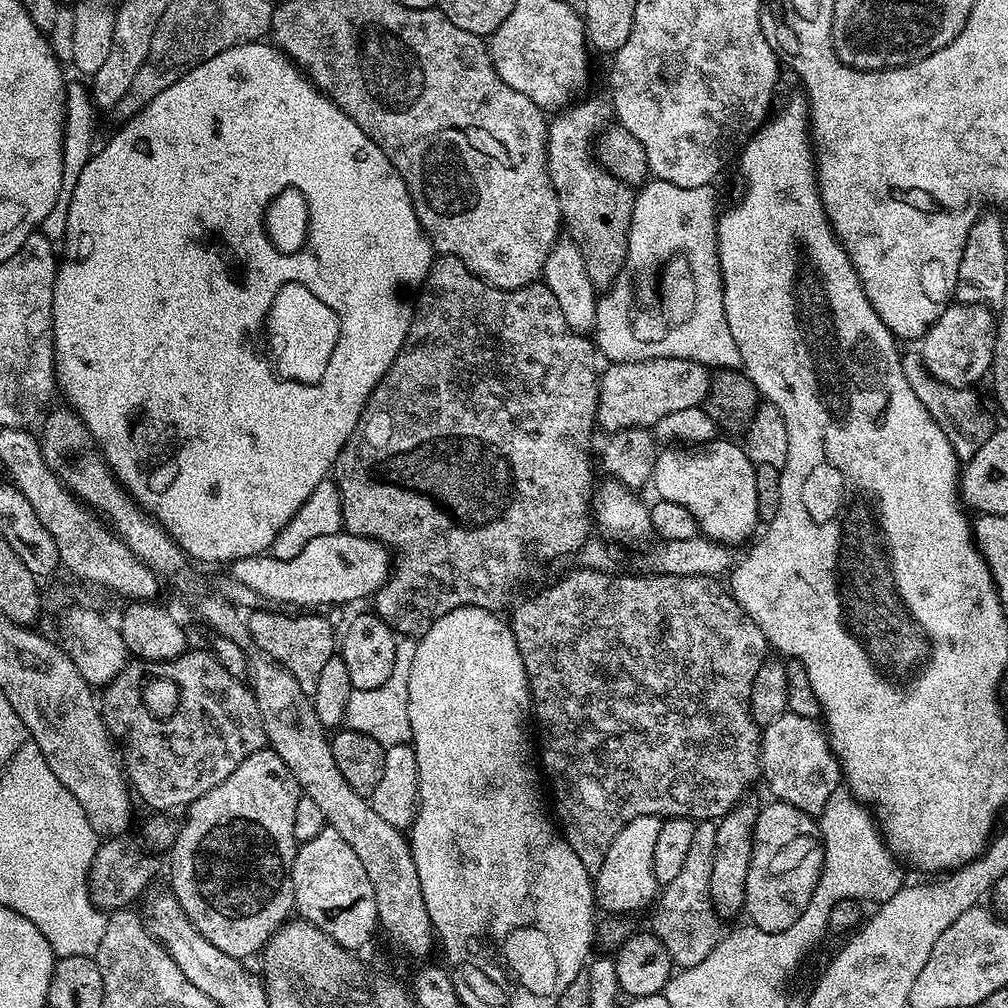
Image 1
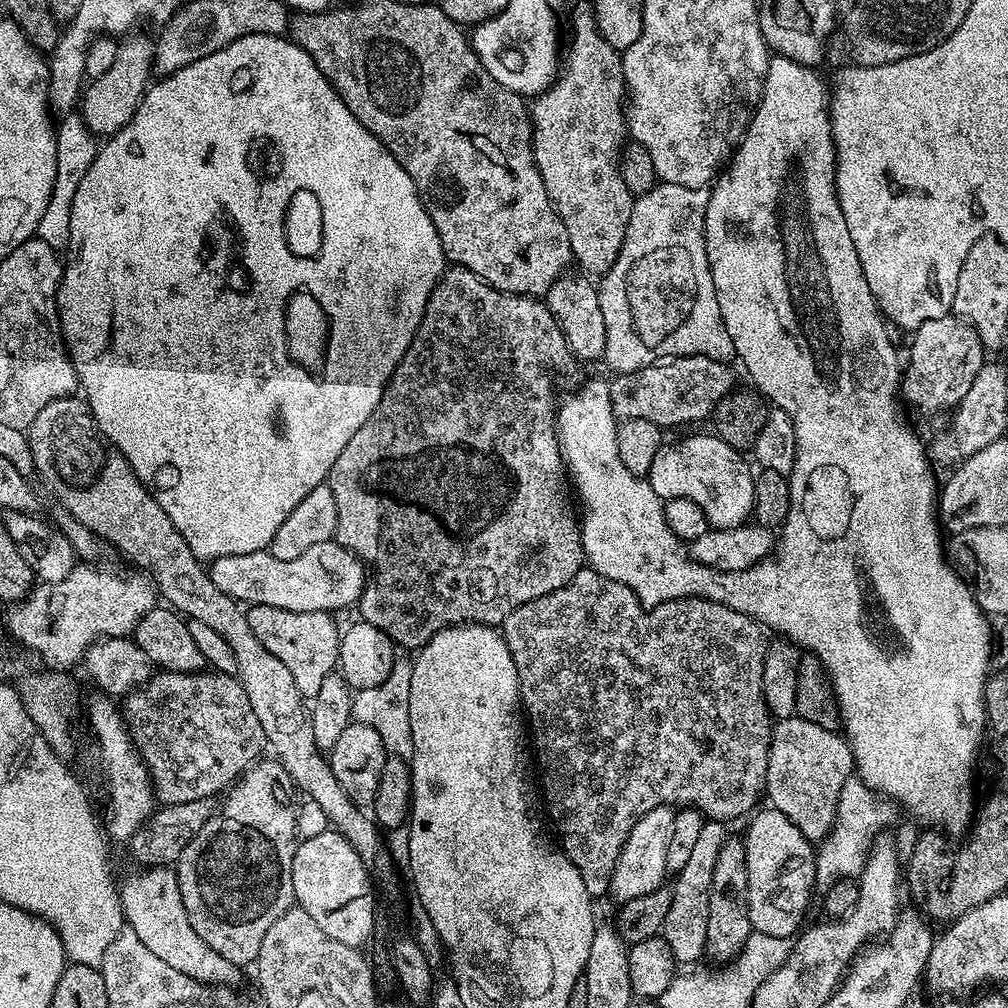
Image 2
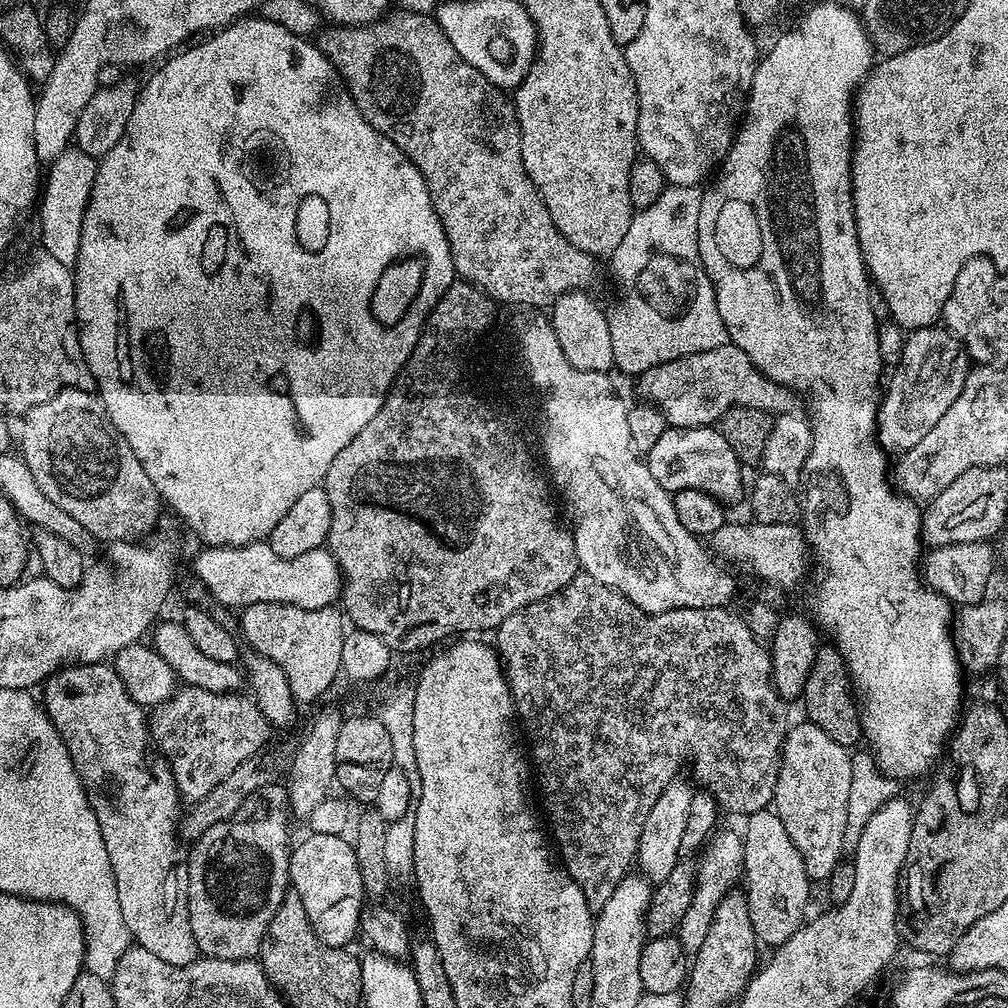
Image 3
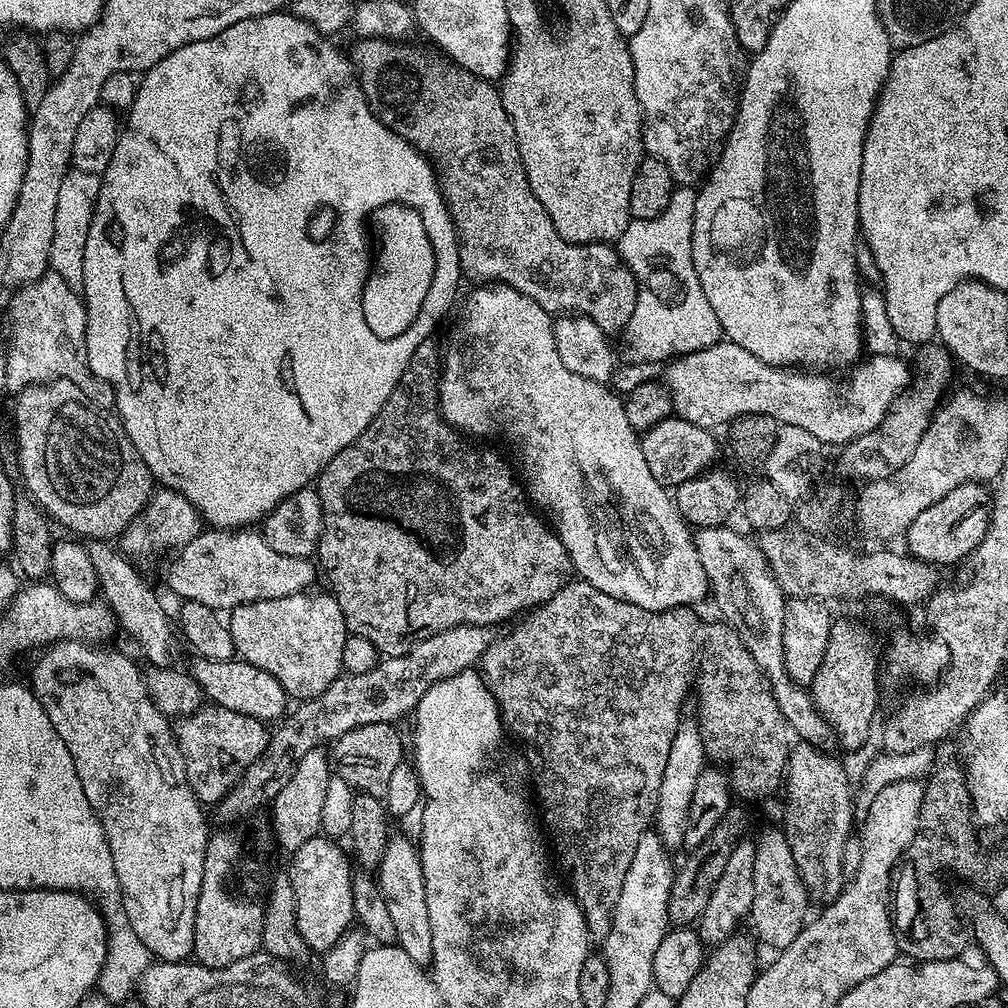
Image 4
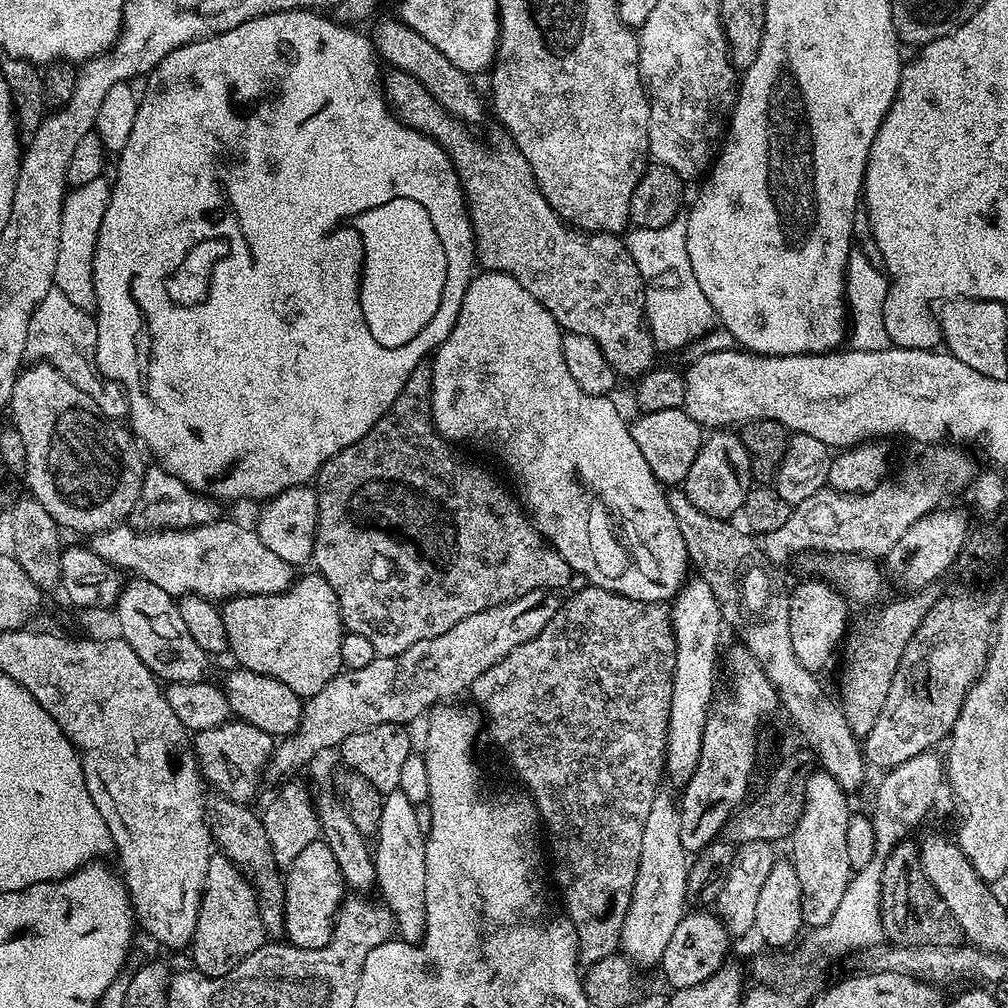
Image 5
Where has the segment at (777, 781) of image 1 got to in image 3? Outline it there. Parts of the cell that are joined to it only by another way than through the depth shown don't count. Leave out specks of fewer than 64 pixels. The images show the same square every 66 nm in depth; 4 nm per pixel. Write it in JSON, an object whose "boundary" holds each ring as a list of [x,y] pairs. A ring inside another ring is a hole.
{"boundary":[[[793,723],[784,739],[772,804],[776,815],[782,818],[782,826],[786,826],[786,834],[790,834],[802,854],[809,881],[827,882],[842,860],[840,851],[846,848],[846,806],[850,802],[853,753],[834,742],[818,725],[803,723]]]}

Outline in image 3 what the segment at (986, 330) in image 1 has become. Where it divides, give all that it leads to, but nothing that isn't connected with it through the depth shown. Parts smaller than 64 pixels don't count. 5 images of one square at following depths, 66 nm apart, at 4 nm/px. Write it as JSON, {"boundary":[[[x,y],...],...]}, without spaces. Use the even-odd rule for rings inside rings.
{"boundary":[[[943,326],[918,328],[907,333],[904,348],[900,352],[900,360],[891,369],[892,381],[887,381],[882,392],[880,407],[876,416],[876,436],[879,443],[889,453],[903,454],[918,446],[922,438],[950,410],[950,406],[962,394],[962,386],[966,386],[966,378],[970,361],[968,353],[958,346],[951,332]]]}

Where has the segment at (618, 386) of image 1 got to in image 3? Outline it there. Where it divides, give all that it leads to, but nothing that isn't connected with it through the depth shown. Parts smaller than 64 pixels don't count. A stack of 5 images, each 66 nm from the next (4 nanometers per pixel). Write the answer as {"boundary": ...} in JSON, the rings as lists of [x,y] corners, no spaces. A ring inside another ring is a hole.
{"boundary":[[[731,342],[721,343],[720,347],[714,350],[674,358],[670,362],[654,366],[640,373],[638,383],[640,383],[639,399],[653,404],[674,428],[707,428],[715,425],[732,408],[753,408],[779,414],[793,411],[798,403],[792,389],[784,388],[770,378],[766,378],[756,369],[754,362],[750,362],[748,355],[738,350]]]}

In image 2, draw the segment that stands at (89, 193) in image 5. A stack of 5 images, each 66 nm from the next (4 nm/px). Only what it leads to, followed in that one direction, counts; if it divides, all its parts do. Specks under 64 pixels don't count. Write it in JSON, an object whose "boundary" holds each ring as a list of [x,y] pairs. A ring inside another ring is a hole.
{"boundary":[[[68,114],[59,121],[56,134],[56,173],[54,174],[54,190],[50,194],[50,202],[46,202],[46,214],[42,214],[42,222],[38,222],[36,236],[46,246],[57,250],[67,249],[70,242],[71,207],[74,206],[75,194],[86,172],[94,162],[98,151],[97,137],[86,126],[83,116]]]}

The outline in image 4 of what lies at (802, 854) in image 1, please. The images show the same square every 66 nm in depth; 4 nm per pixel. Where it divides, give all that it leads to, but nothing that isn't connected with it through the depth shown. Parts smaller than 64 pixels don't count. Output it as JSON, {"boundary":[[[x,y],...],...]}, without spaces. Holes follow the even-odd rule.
{"boundary":[[[779,827],[766,829],[760,840],[755,841],[755,846],[754,902],[750,921],[752,920],[752,928],[756,931],[755,939],[761,945],[769,944],[773,950],[779,950],[790,946],[790,942],[794,942],[794,938],[798,938],[798,934],[804,929],[810,907],[808,891],[804,889],[794,854],[790,854],[790,846]]]}

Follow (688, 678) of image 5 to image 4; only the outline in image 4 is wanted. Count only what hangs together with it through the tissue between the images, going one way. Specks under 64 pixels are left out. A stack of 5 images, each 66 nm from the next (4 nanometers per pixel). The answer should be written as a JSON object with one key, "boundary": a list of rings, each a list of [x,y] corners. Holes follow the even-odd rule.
{"boundary":[[[685,719],[670,746],[670,758],[666,758],[666,774],[662,778],[654,817],[655,831],[660,833],[660,841],[669,850],[675,850],[676,847],[679,849],[683,845],[686,818],[690,814],[690,802],[694,798],[694,785],[698,783],[698,774],[702,774],[705,767],[706,745],[699,723],[695,719]]]}

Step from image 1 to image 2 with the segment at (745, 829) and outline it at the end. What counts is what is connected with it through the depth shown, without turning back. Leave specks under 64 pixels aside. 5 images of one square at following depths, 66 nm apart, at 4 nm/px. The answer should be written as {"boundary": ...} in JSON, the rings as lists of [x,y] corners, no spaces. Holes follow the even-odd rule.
{"boundary":[[[729,835],[724,841],[722,850],[718,850],[718,863],[714,866],[714,878],[708,891],[708,913],[706,914],[706,952],[710,957],[720,960],[716,962],[731,962],[742,950],[746,938],[754,929],[750,922],[750,878],[746,866],[746,846],[739,835]]]}

